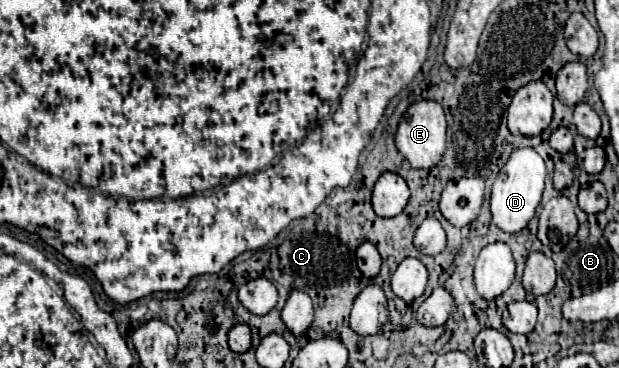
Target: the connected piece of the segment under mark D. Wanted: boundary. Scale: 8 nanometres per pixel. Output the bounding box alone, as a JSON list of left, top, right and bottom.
[490,148,546,232]

